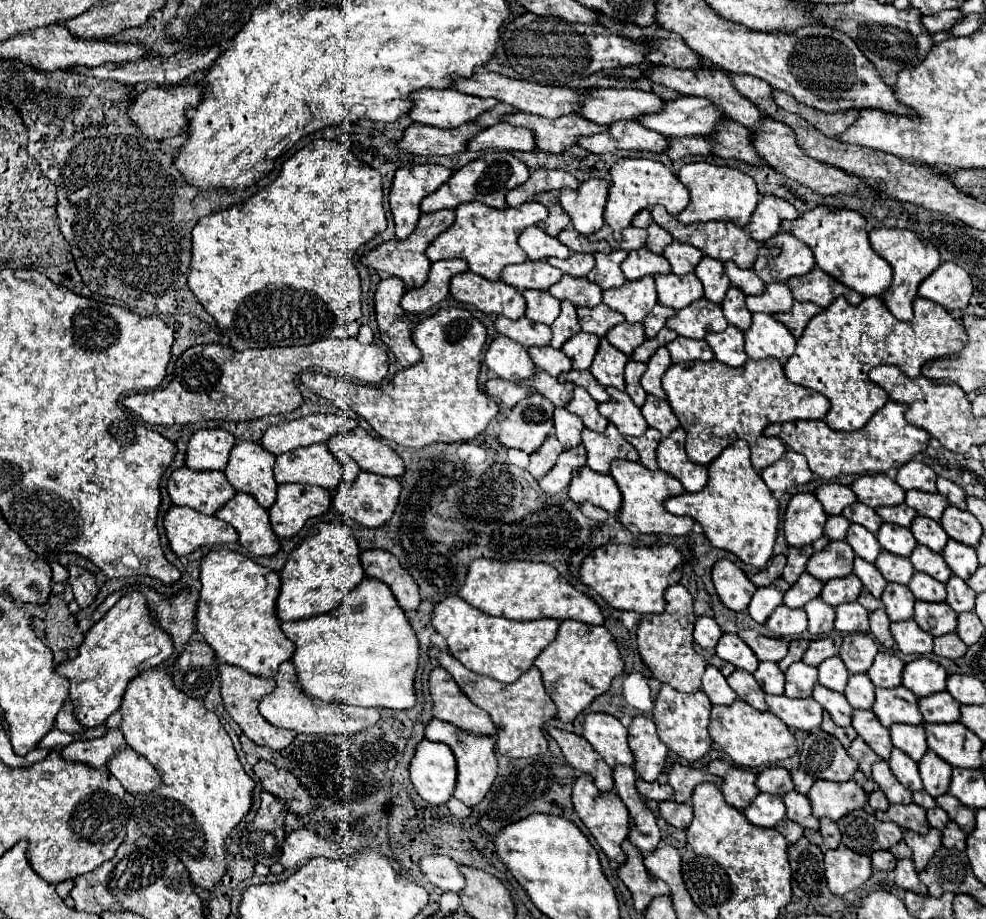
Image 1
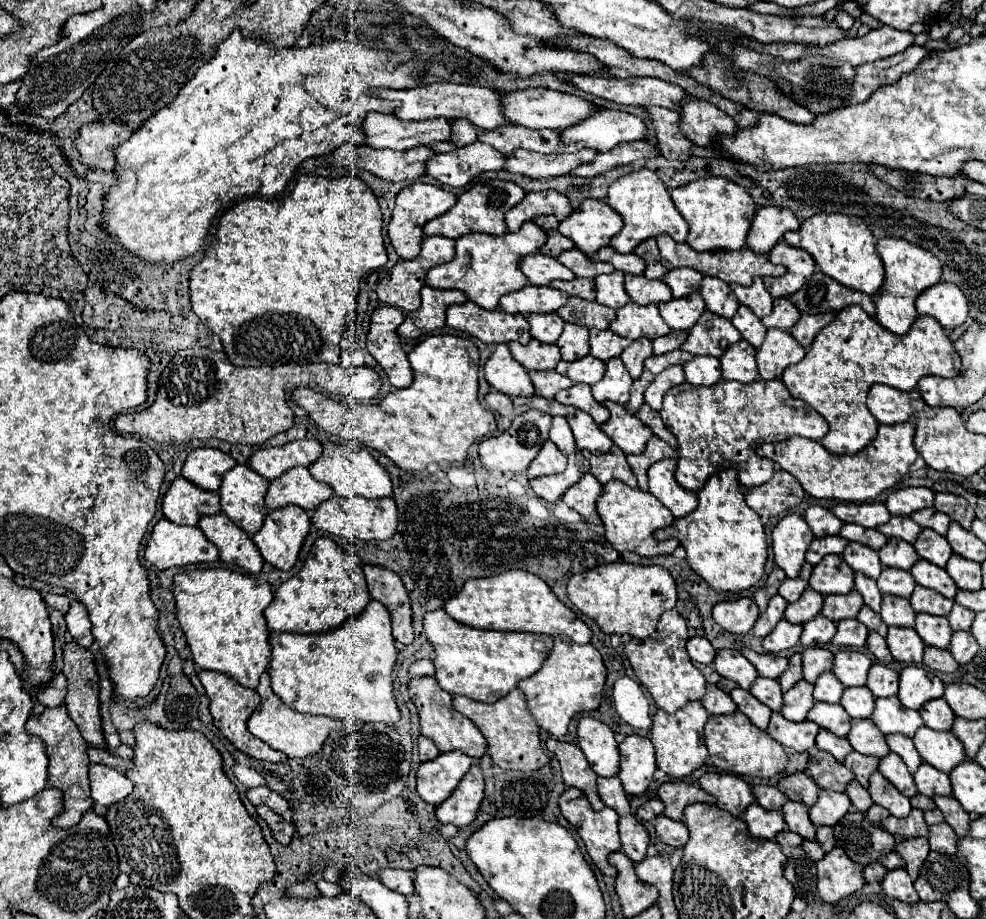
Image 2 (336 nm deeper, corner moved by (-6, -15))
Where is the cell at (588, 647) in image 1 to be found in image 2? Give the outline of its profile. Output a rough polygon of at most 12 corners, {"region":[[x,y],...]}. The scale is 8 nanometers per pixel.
{"region":[[557,636],[521,680],[539,728],[561,738],[599,708],[607,668],[593,644]]}

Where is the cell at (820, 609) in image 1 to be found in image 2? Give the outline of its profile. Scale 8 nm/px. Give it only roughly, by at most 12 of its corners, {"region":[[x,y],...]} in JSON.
{"region":[[823,614],[803,624],[801,644],[819,646],[833,640],[835,622]]}

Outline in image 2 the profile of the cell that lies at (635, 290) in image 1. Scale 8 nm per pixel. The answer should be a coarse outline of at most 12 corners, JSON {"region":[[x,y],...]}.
{"region":[[629,302],[609,328],[629,340],[671,332],[655,304]]}

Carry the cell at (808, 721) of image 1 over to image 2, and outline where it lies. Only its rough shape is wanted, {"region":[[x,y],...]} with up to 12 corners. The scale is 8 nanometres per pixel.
{"region":[[771,714],[767,734],[795,752],[813,748],[819,726]]}

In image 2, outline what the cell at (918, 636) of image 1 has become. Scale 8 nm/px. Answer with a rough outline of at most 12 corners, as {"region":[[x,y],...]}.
{"region":[[889,628],[897,662],[919,666],[925,644],[913,628]]}

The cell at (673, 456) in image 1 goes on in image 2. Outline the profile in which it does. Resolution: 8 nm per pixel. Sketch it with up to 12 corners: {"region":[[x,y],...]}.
{"region":[[677,458],[649,468],[649,492],[675,518],[697,508],[697,494],[679,488]]}

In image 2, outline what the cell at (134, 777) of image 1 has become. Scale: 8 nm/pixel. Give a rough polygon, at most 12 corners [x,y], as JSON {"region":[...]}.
{"region":[[63,648],[65,706],[91,748],[105,750],[99,678],[89,648]]}

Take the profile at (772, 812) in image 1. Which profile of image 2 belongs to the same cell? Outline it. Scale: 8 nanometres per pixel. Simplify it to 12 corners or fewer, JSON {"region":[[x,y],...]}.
{"region":[[751,804],[743,816],[751,836],[775,840],[785,828],[779,810]]}

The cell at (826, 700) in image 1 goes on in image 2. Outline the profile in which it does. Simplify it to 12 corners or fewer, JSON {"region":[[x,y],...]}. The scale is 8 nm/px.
{"region":[[817,702],[809,720],[835,736],[847,736],[851,718],[841,704]]}

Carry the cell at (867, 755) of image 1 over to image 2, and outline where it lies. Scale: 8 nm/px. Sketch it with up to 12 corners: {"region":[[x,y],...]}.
{"region":[[851,752],[843,762],[869,788],[869,776],[879,770],[877,756]]}

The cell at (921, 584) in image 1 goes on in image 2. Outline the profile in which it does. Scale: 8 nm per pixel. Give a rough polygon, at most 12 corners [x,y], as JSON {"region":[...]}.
{"region":[[917,586],[915,612],[947,616],[953,606],[939,592]]}

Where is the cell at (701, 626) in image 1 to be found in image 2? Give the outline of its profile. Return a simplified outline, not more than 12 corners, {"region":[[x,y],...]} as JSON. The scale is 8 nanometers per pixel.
{"region":[[703,636],[689,638],[687,652],[699,664],[711,664],[717,650]]}

